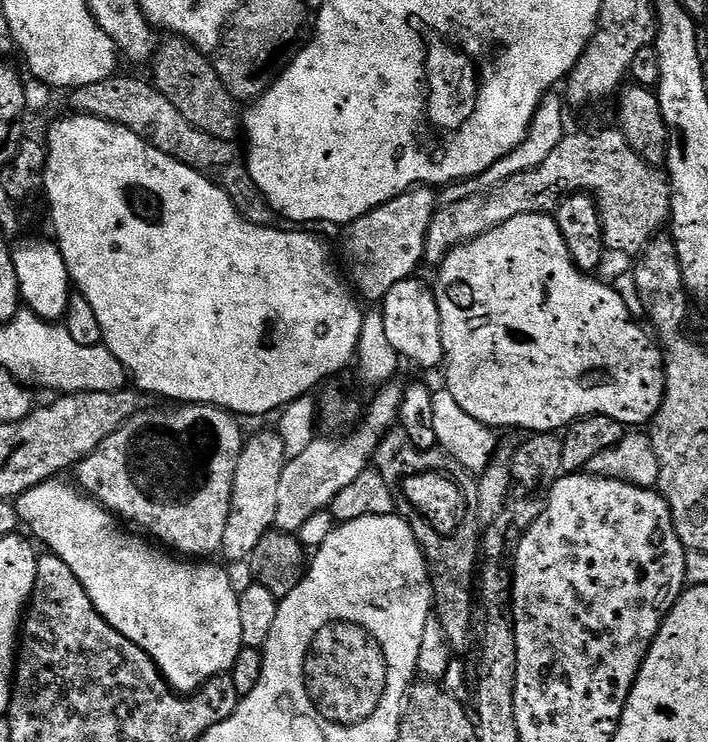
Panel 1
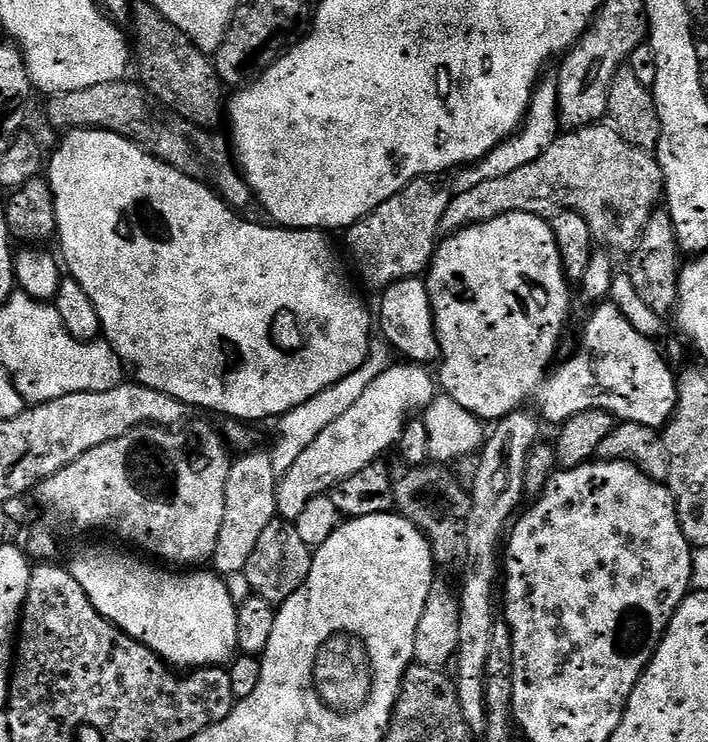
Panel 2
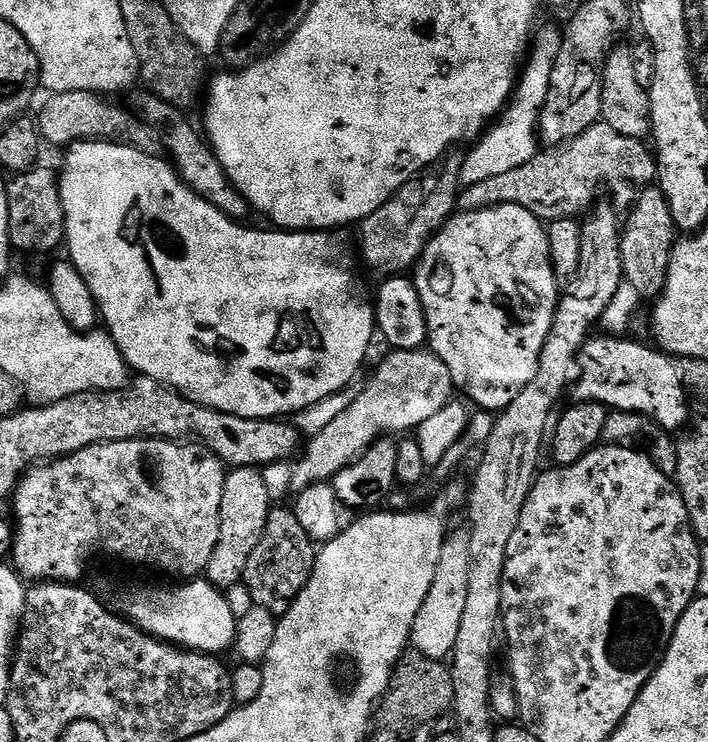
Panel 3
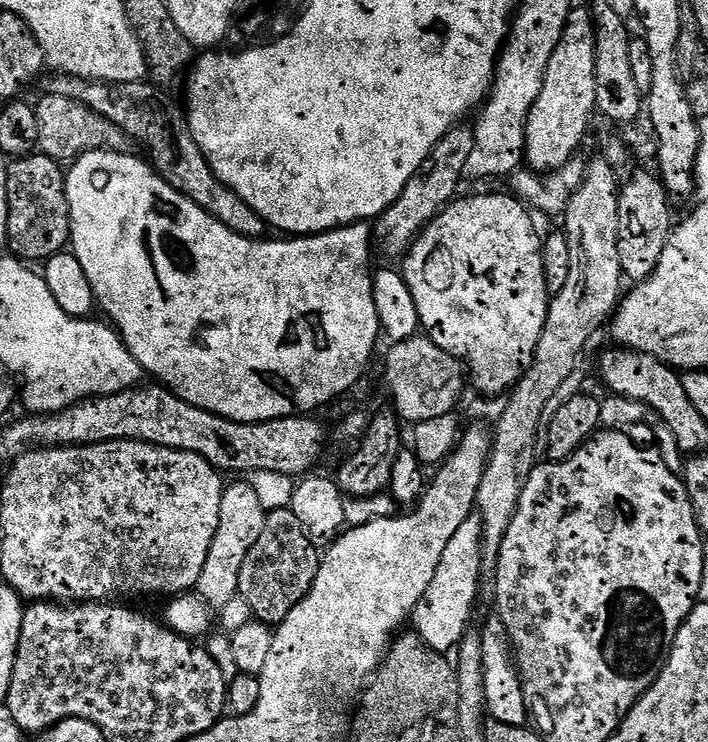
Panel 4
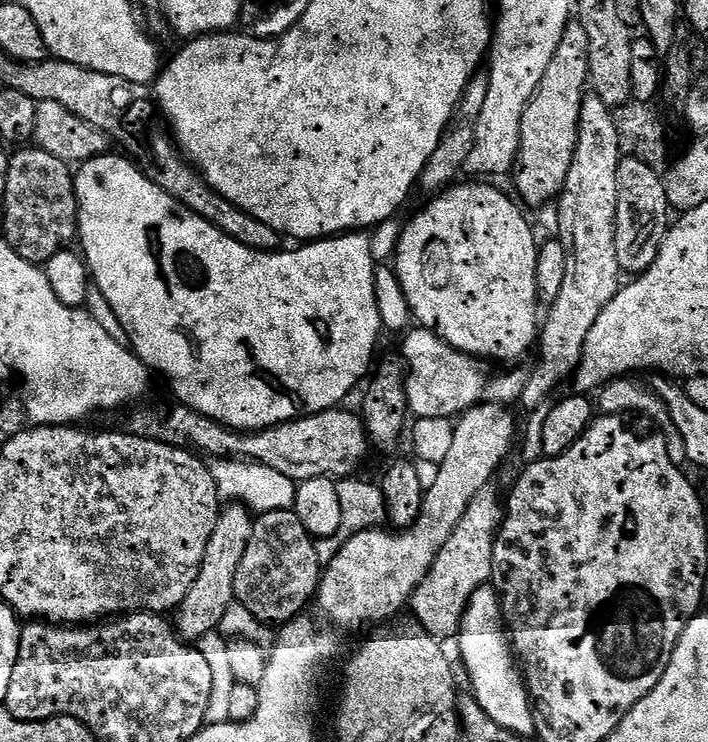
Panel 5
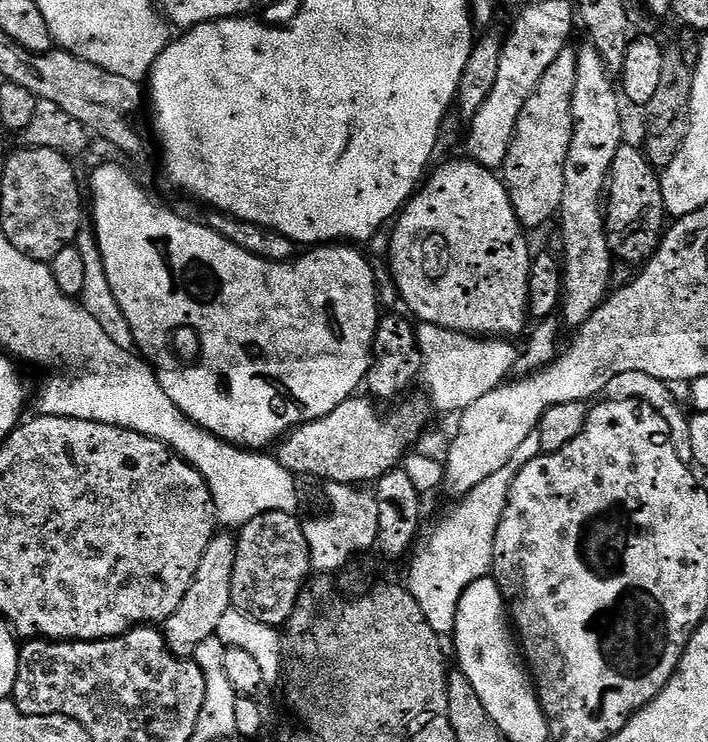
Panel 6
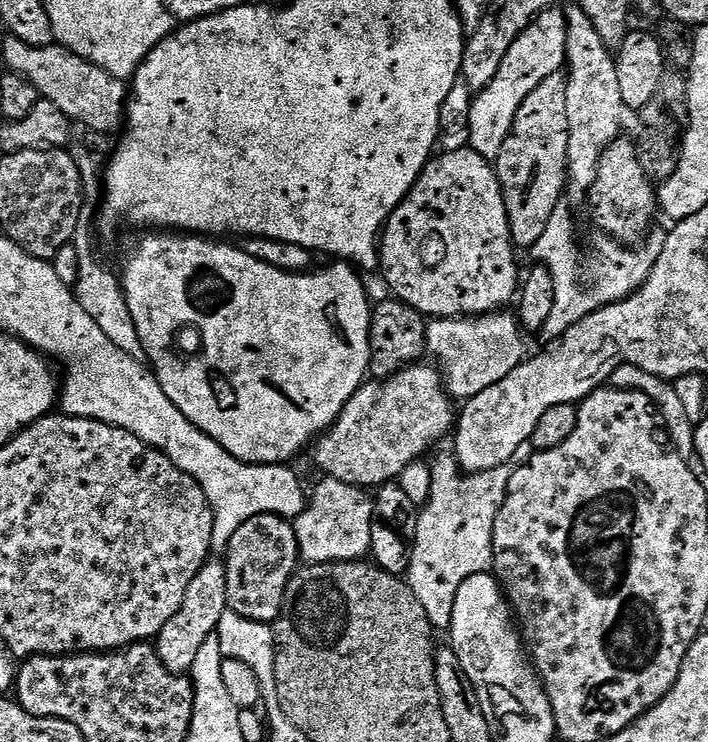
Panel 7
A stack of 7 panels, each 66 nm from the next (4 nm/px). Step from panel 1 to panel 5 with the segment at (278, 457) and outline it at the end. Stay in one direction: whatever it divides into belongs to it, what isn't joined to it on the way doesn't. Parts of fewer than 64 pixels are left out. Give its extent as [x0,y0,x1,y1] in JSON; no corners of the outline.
[174,502,253,642]

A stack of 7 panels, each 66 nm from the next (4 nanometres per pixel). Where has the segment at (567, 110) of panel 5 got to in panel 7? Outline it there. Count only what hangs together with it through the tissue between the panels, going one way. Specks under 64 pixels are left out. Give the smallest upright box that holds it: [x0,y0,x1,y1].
[494,71,570,250]

